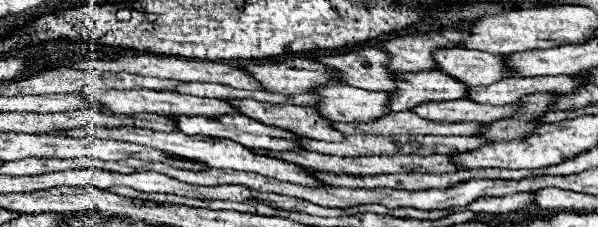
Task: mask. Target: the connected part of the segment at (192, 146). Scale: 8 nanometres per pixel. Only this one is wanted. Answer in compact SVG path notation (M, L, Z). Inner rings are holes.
M85 126L85 128L73 128L73 130L65 130L65 132L51 132L51 134L63 134L63 136L73 136L73 138L83 138L83 136L93 136L93 138L105 138L105 140L121 140L121 142L133 142L133 144L143 144L143 146L151 146L157 150L165 150L171 152L175 156L183 156L187 160L197 160L197 162L205 162L207 166L213 168L233 168L233 170L247 170L247 172L257 172L263 176L271 176L283 182L295 182L295 184L307 184L307 186L323 186L319 180L315 180L313 176L309 176L305 170L301 170L297 164L289 164L277 158L267 158L267 156L259 156L255 152L251 152L249 148L233 142L233 140L221 140L221 138L211 138L211 136L187 136L181 132L153 132L147 128L129 128L129 126L121 126L121 128L97 128L97 126Z

